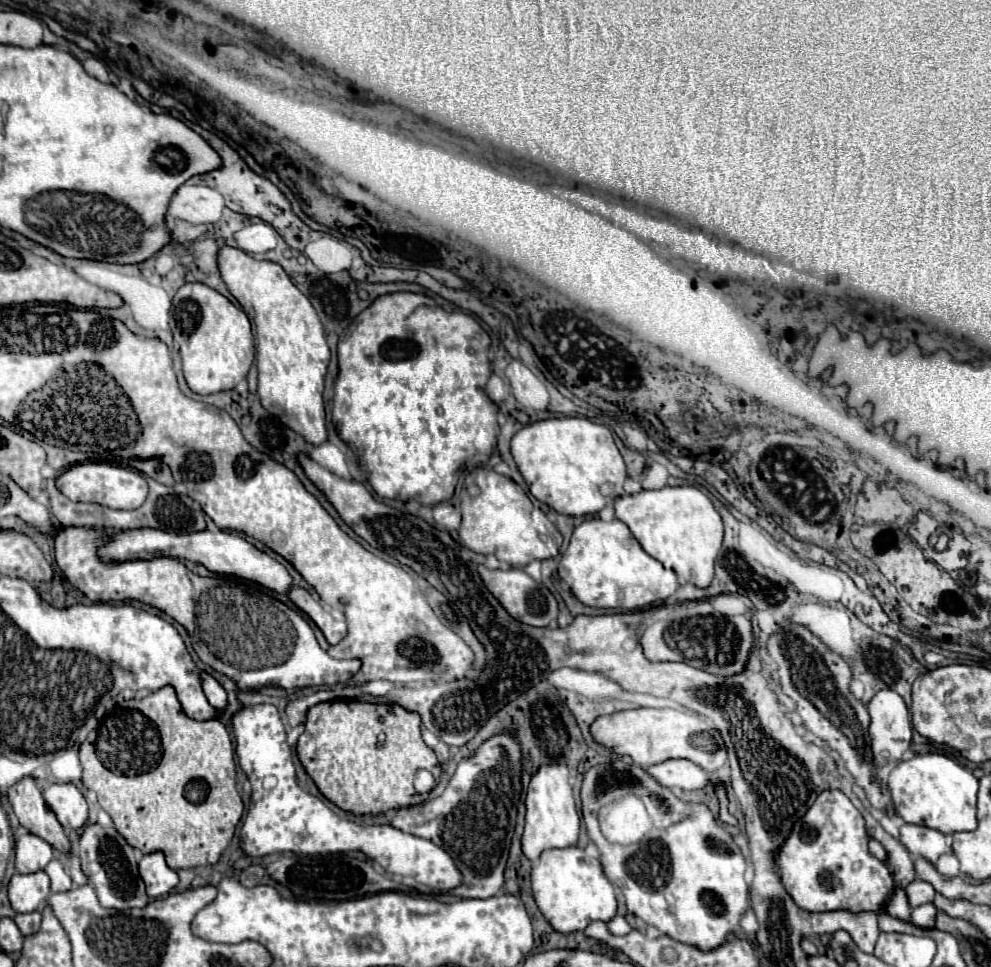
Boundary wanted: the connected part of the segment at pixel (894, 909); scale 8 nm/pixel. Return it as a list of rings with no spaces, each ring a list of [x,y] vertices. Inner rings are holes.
[[[895,889],[886,905],[886,912],[892,917],[901,919],[902,921],[910,921],[910,913],[912,907],[908,903],[908,895],[904,889]]]

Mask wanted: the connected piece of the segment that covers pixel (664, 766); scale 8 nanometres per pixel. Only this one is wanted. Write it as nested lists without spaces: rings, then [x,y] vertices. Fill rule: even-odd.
[[[668,759],[664,763],[656,763],[648,767],[648,773],[662,783],[664,787],[680,787],[680,789],[702,789],[710,785],[708,771],[702,771],[702,767],[690,763],[688,759]]]

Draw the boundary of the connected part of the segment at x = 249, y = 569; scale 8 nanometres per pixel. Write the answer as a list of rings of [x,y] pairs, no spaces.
[[[138,529],[138,531],[122,531],[116,533],[114,539],[100,547],[98,551],[100,559],[104,561],[126,561],[126,559],[152,559],[152,557],[176,557],[176,559],[188,559],[192,563],[202,563],[212,573],[224,573],[224,575],[236,575],[254,583],[264,585],[270,591],[276,593],[288,593],[292,587],[292,575],[288,569],[272,559],[268,553],[256,549],[252,543],[248,543],[244,537],[228,533],[228,531],[200,531],[192,535],[174,535],[166,531],[150,531],[150,529]]]

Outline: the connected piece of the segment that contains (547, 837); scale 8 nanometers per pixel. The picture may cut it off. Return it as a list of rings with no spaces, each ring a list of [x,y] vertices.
[[[564,763],[540,765],[532,775],[526,791],[526,823],[522,833],[522,851],[530,861],[536,861],[544,849],[576,845],[580,817],[568,783],[568,767]]]

